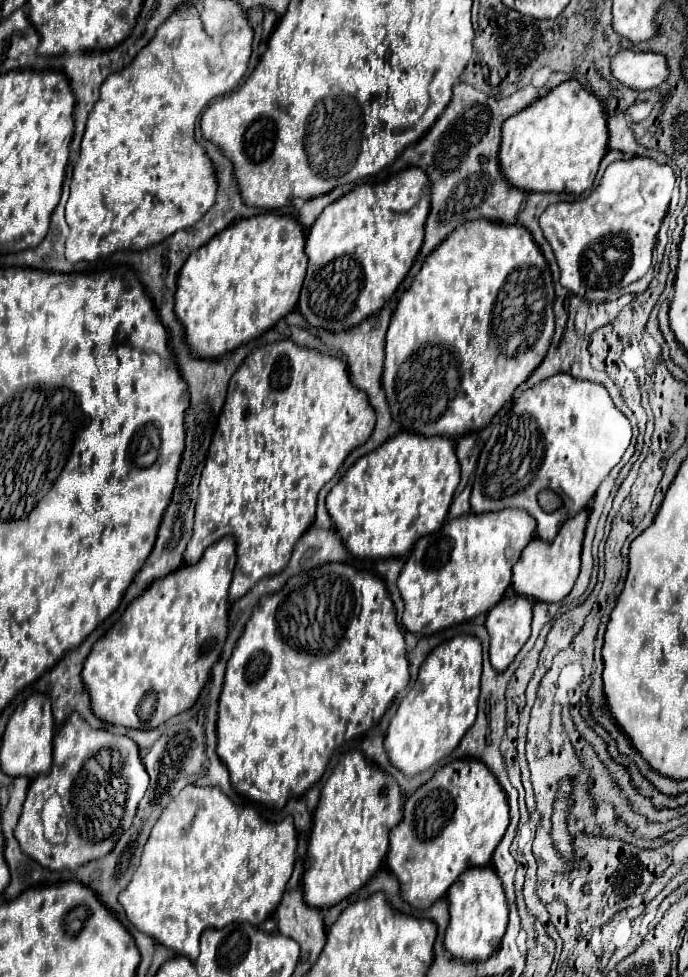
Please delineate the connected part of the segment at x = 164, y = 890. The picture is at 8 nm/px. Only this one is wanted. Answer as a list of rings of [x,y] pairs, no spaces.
[[[187,785],[172,799],[151,829],[141,863],[131,883],[121,891],[119,903],[123,903],[127,919],[141,933],[189,961],[195,961],[199,957],[199,937],[207,927],[225,927],[235,921],[247,921],[257,927],[275,911],[291,879],[295,851],[297,831],[291,815],[279,823],[269,823],[257,809],[235,805],[219,787]]]

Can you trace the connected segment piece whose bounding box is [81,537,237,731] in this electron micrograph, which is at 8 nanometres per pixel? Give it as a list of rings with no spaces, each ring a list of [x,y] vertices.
[[[223,537],[219,543],[207,547],[199,563],[183,565],[171,575],[155,581],[143,595],[129,603],[113,629],[95,643],[85,659],[81,677],[89,691],[93,713],[99,719],[111,725],[149,731],[195,705],[227,641],[229,585],[235,569],[235,547],[235,537]]]

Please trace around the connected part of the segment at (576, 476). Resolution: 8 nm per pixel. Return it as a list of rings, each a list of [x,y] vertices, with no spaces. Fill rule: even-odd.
[[[559,373],[543,383],[527,389],[511,407],[505,421],[497,423],[481,449],[477,475],[473,481],[473,497],[471,507],[475,513],[485,511],[501,511],[501,509],[527,509],[539,523],[537,535],[543,541],[553,541],[559,527],[565,519],[573,517],[573,513],[585,509],[593,499],[601,481],[609,475],[609,471],[621,461],[631,441],[631,425],[629,419],[615,409],[609,393],[603,385],[593,381],[581,381],[567,373]],[[543,489],[551,489],[561,497],[561,507],[553,513],[547,513],[539,507],[537,495]]]

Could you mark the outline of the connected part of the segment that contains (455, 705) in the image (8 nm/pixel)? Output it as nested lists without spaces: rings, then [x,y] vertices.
[[[459,635],[433,649],[419,669],[411,691],[399,703],[385,733],[385,751],[403,775],[419,775],[447,757],[475,723],[481,679],[481,641]]]

